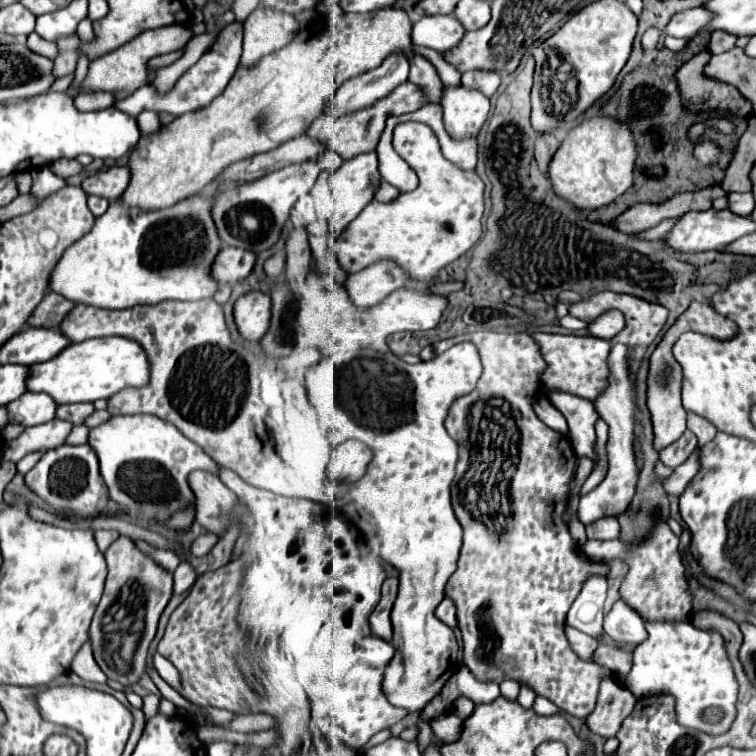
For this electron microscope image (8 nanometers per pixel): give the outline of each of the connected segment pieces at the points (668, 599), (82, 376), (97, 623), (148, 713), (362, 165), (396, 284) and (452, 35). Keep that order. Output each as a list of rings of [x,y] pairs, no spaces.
[[[659,522],[653,528],[651,538],[639,544],[633,550],[627,550],[621,540],[595,540],[593,546],[583,546],[583,552],[591,560],[609,562],[613,558],[625,558],[629,572],[621,584],[621,598],[635,608],[647,620],[687,620],[693,610],[693,596],[689,582],[685,578],[685,566],[679,554],[679,538],[669,530],[665,522]]]
[[[121,336],[113,338],[91,338],[79,344],[71,344],[53,360],[45,364],[33,364],[29,370],[27,390],[29,392],[45,392],[57,404],[73,404],[73,402],[95,402],[99,398],[109,398],[125,388],[141,388],[149,384],[149,360],[145,350]]]
[[[119,536],[105,552],[109,576],[105,582],[105,592],[103,598],[95,610],[91,630],[89,630],[89,640],[93,646],[93,654],[101,670],[109,676],[109,680],[117,680],[123,686],[135,684],[141,674],[145,672],[145,662],[147,662],[147,650],[151,640],[155,638],[159,616],[165,610],[167,602],[171,600],[173,594],[173,576],[161,568],[153,558],[149,558],[145,552],[141,552],[135,542],[129,536]]]
[[[149,694],[145,697],[143,697],[143,707],[142,710],[145,714],[146,721],[149,720],[149,718],[152,718],[159,707],[160,698],[154,694]]]
[[[365,152],[361,156],[355,156],[353,160],[345,160],[343,166],[335,172],[331,172],[329,176],[329,186],[333,190],[335,202],[333,202],[333,214],[329,216],[329,230],[331,236],[339,236],[343,232],[343,228],[365,208],[365,204],[369,204],[369,200],[373,200],[381,180],[379,168],[377,168],[379,160],[377,160],[377,152]]]
[[[383,260],[367,266],[357,274],[351,274],[345,282],[345,288],[357,308],[373,308],[393,290],[403,288],[405,278],[405,272],[397,264]]]
[[[449,14],[425,16],[419,22],[415,22],[411,40],[437,52],[445,52],[455,48],[461,42],[461,36],[465,36],[465,28],[461,28],[461,24],[457,24],[457,18]]]

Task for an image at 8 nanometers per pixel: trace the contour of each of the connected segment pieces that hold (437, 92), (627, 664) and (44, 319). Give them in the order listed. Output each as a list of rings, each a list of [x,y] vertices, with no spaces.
[[[413,56],[411,62],[415,67],[411,68],[412,75],[408,76],[408,80],[414,84],[421,84],[421,88],[425,88],[425,92],[429,92],[429,100],[425,100],[427,104],[441,104],[443,84],[439,80],[435,66],[429,60],[421,58],[421,56]]]
[[[615,642],[613,644],[601,644],[595,652],[595,660],[597,660],[597,664],[609,668],[615,674],[627,676],[627,672],[633,666],[633,652],[615,646]]]
[[[47,292],[43,302],[37,306],[33,316],[29,318],[29,326],[39,328],[59,328],[63,318],[75,308],[75,302],[63,298],[57,292]]]

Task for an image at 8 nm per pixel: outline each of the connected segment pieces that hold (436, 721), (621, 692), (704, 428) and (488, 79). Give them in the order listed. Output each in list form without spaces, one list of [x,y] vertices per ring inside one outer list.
[[[441,714],[437,718],[433,718],[431,722],[433,726],[433,734],[443,742],[455,742],[461,736],[461,728],[463,728],[463,720],[457,718],[455,714]]]
[[[605,676],[601,680],[599,698],[595,710],[587,716],[587,726],[599,736],[615,736],[621,728],[621,722],[633,712],[635,696],[621,686],[615,676]]]
[[[697,414],[687,416],[687,428],[697,436],[699,446],[705,446],[707,442],[711,442],[715,438],[715,434],[717,434],[717,430],[705,418],[701,418]]]
[[[465,72],[461,78],[465,88],[477,88],[487,98],[491,98],[499,88],[499,74],[497,72]]]

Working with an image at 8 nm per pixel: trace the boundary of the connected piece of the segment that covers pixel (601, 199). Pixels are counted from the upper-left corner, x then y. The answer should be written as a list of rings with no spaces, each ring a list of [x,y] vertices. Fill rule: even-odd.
[[[609,116],[589,118],[575,126],[561,142],[549,164],[549,180],[555,194],[565,202],[583,210],[595,210],[611,204],[617,196],[633,186],[633,168],[637,156],[637,142],[629,124]]]

